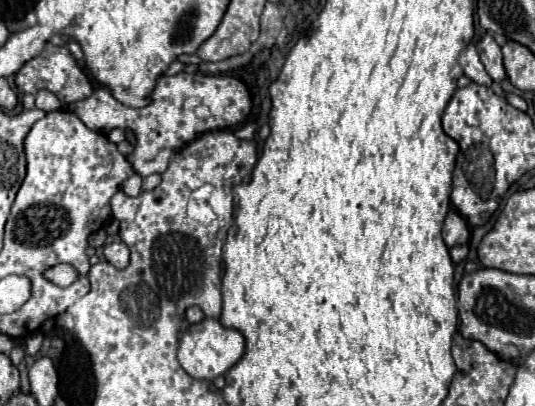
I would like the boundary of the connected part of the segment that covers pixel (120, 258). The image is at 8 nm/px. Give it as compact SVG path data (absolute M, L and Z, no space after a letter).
M110 242L104 246L104 256L116 268L126 268L130 260L130 250L124 242Z

